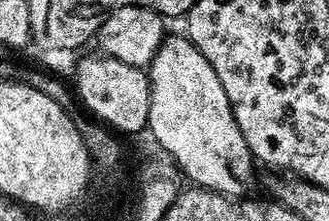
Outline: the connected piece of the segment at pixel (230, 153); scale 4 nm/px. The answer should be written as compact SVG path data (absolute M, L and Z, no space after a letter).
M184 33L172 34L161 39L161 46L147 67L151 88L148 133L153 133L154 140L170 154L166 155L184 177L186 174L190 178L193 186L214 190L229 198L241 198L253 178L253 153L247 148L247 140L243 140L243 132L239 132L239 124L235 124L227 92L223 92L223 84L219 84L215 68L207 64L203 52L199 52L199 48L195 48L195 44L191 44Z

